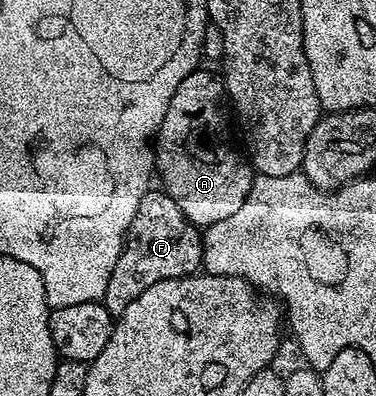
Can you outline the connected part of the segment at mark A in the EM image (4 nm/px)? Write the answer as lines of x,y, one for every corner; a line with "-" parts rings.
204,68
192,70
183,80
183,84
179,84
179,88
175,88
175,96
171,96
171,104
167,108
167,116
163,116
163,124
157,129
155,135
155,170
159,175
159,182
161,178
162,183
160,182
160,185
163,187
165,193
171,196
171,200
175,200
175,204
179,204
183,216
187,216
187,220
191,220
199,228
209,227
215,224
216,221
224,220
227,216
234,215
239,208
243,208
243,200
249,198
249,193
253,187
255,171
248,157
246,157
240,149
237,151
236,148
233,147
232,140
229,139
229,122
225,119
226,107
223,105
226,98
225,83
220,77
218,77
218,75
216,78
211,71
204,70

